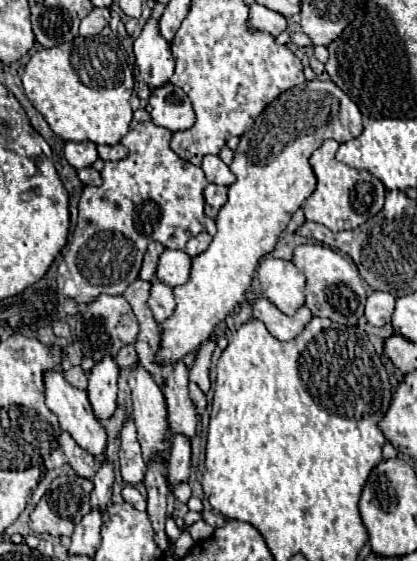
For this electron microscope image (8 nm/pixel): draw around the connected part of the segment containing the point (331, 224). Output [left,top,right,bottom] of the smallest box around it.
[302,141,386,231]

